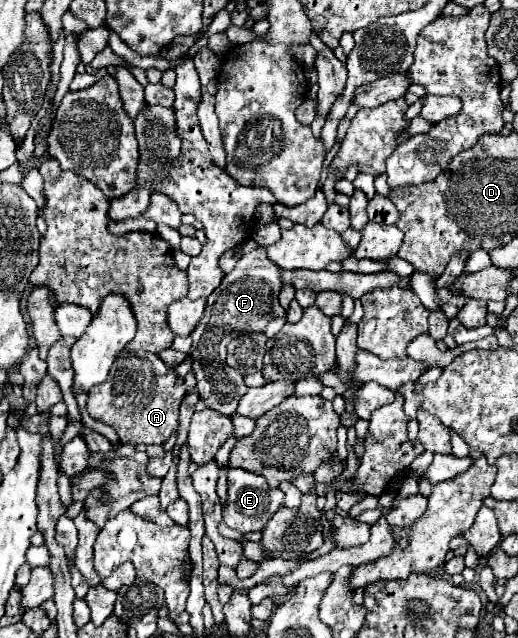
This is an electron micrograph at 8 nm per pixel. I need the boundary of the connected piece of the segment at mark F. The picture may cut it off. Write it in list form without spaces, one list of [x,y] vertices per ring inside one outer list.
[[[260,246],[244,254],[234,270],[222,278],[222,284],[210,294],[206,312],[198,326],[192,330],[192,350],[188,358],[192,360],[192,372],[196,376],[196,390],[204,398],[206,406],[220,410],[222,414],[234,414],[236,402],[244,396],[246,384],[242,374],[226,364],[226,346],[246,332],[262,332],[266,324],[274,318],[286,318],[286,310],[278,304],[278,294],[282,288],[282,270],[268,256],[266,248]]]

